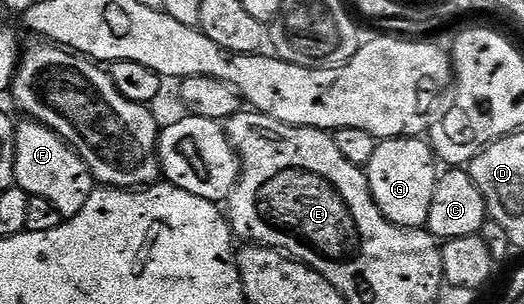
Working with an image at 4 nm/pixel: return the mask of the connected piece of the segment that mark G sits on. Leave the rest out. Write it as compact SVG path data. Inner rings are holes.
M422 137L388 138L376 145L365 173L377 208L390 222L414 230L426 227L437 177L435 166L437 159Z

